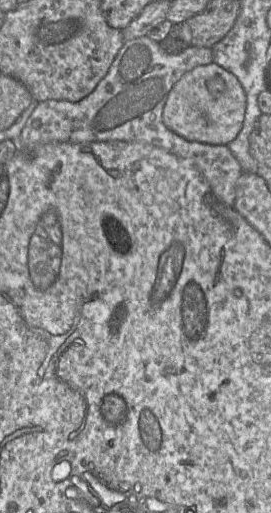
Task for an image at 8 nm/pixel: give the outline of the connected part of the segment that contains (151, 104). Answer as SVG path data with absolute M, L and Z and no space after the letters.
M147 35L125 41L106 75L85 98L78 102L51 99L37 104L18 139L18 150L31 153L47 143L127 141L151 144L191 162L206 179L215 198L233 208L236 182L243 171L228 146L189 141L167 128L162 118L173 85L186 72L211 62L212 49L207 47L189 45L177 54L169 54Z

